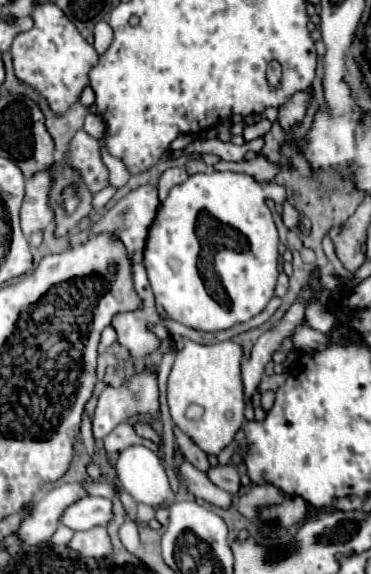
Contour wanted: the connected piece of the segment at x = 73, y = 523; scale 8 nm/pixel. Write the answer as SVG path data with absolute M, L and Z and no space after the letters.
M84 496L70 504L60 522L72 530L90 530L112 518L112 502L102 496Z

